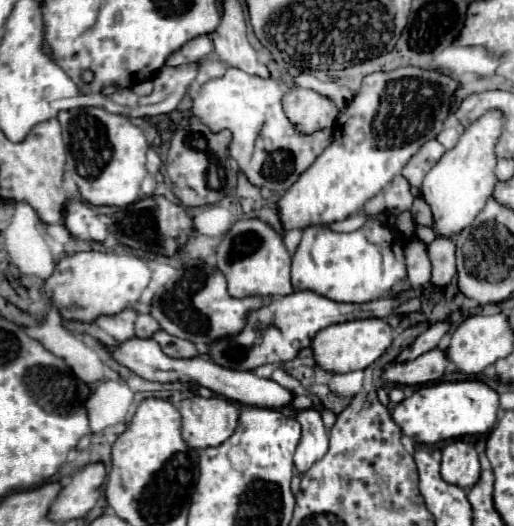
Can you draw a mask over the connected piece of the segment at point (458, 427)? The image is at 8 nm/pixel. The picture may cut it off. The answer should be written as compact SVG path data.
M482 381L436 383L420 387L416 393L398 403L392 411L392 419L406 437L412 437L420 445L432 445L464 435L478 435L490 431L498 421L498 393Z

